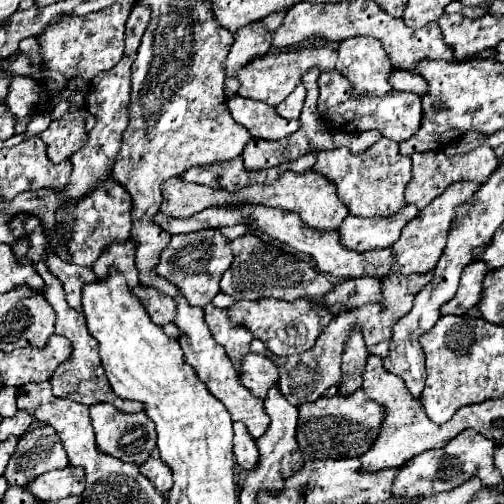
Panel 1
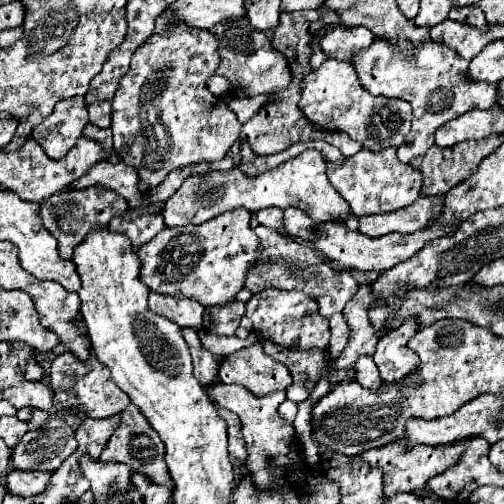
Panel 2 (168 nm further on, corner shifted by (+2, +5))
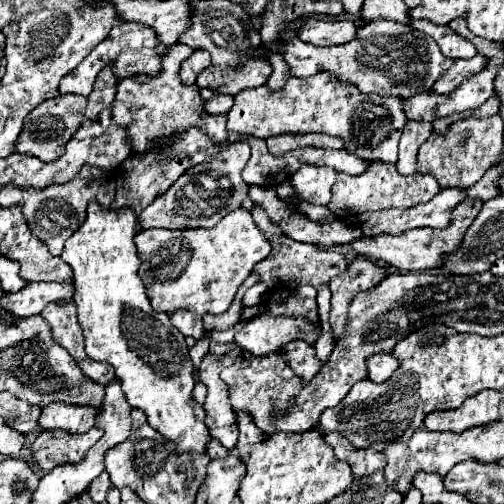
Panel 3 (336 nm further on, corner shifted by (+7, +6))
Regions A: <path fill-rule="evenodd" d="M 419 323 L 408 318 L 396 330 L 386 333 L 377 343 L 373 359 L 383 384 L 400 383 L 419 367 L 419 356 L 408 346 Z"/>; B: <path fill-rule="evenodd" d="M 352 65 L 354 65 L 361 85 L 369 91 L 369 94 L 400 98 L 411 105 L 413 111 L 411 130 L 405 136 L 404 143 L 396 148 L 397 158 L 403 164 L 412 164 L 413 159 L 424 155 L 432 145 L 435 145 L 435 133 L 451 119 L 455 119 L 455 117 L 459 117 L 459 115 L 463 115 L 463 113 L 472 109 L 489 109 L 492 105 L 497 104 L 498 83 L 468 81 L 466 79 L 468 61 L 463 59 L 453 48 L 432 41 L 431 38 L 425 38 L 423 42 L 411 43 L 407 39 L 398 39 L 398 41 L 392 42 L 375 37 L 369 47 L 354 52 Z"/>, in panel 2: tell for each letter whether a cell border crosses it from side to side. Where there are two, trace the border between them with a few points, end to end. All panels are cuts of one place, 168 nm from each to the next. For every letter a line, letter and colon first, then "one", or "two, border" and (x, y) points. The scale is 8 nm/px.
A: one
B: one

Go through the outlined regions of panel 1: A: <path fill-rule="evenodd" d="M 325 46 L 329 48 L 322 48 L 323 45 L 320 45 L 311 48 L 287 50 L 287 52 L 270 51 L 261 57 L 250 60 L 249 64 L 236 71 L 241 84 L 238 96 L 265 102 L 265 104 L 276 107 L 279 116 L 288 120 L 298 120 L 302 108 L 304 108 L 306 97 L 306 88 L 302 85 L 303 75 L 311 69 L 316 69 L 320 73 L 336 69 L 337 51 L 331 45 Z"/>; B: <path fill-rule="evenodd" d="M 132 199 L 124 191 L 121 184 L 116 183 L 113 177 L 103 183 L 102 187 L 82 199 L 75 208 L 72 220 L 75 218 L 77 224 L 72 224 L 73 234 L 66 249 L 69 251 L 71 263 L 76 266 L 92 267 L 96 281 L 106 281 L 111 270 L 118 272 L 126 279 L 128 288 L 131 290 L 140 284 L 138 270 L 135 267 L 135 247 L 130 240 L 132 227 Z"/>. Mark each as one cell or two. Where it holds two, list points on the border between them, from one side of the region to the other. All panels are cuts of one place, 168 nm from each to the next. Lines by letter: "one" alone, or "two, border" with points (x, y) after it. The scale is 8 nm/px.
A: two, border (301, 84), (289, 95), (276, 107)
B: two, border (129, 240), (113, 242), (92, 266)

